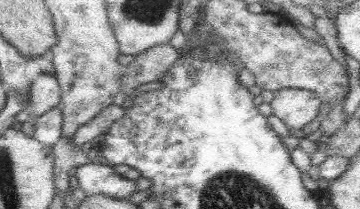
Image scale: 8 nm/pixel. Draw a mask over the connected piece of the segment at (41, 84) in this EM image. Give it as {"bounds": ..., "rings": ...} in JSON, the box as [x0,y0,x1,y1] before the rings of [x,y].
{"bounds":[16,73,60,122],"rings":[[[39,73],[32,78],[29,88],[29,106],[22,108],[16,115],[18,122],[30,122],[50,108],[57,107],[60,101],[59,88],[55,77]]]}

